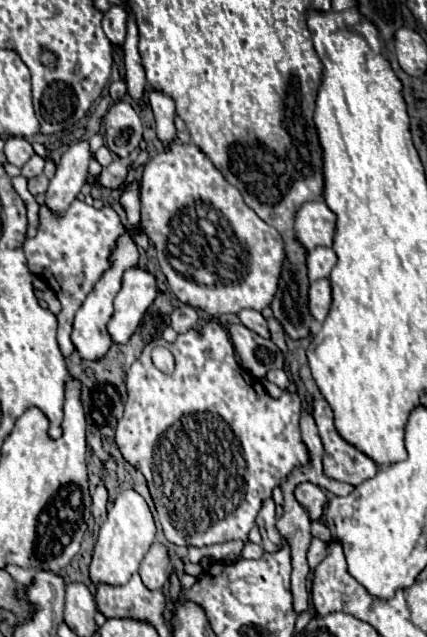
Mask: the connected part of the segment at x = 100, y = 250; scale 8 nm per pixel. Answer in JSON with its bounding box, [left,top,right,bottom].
[24,201,124,359]

